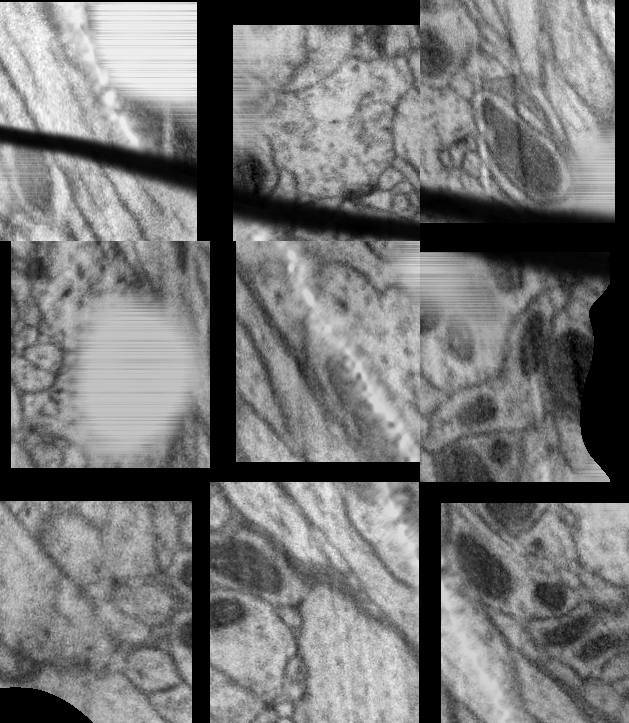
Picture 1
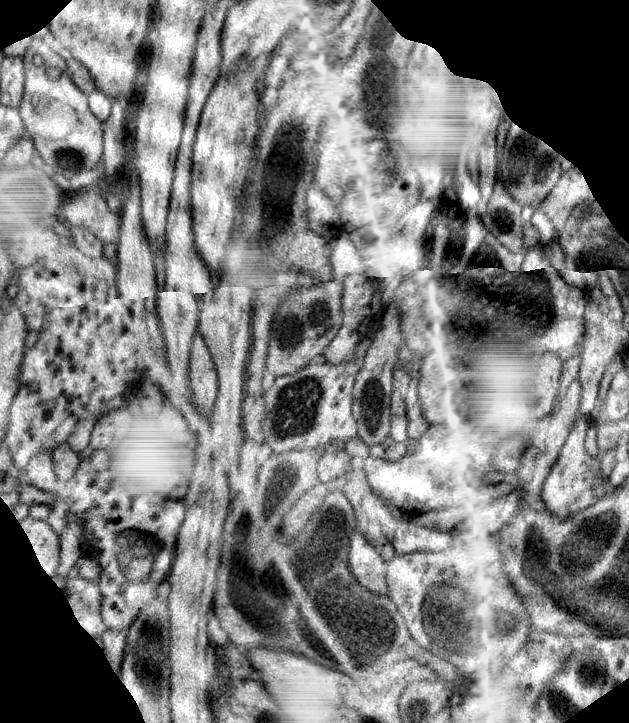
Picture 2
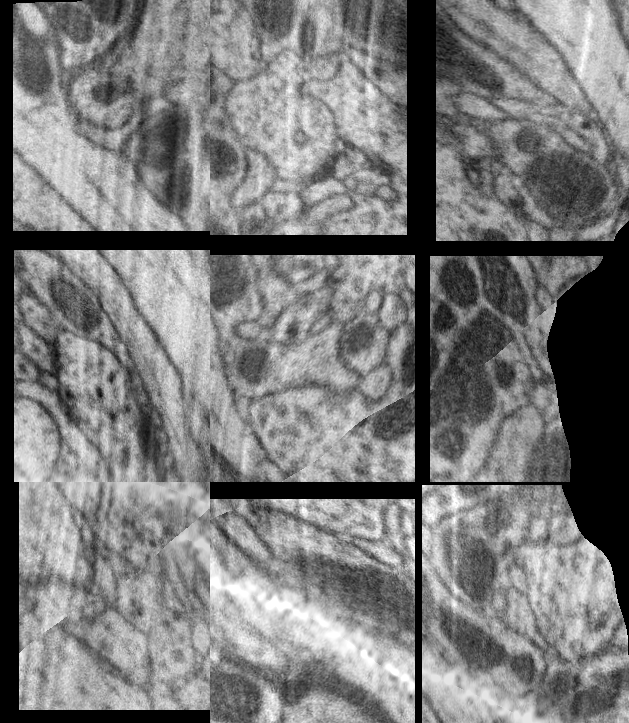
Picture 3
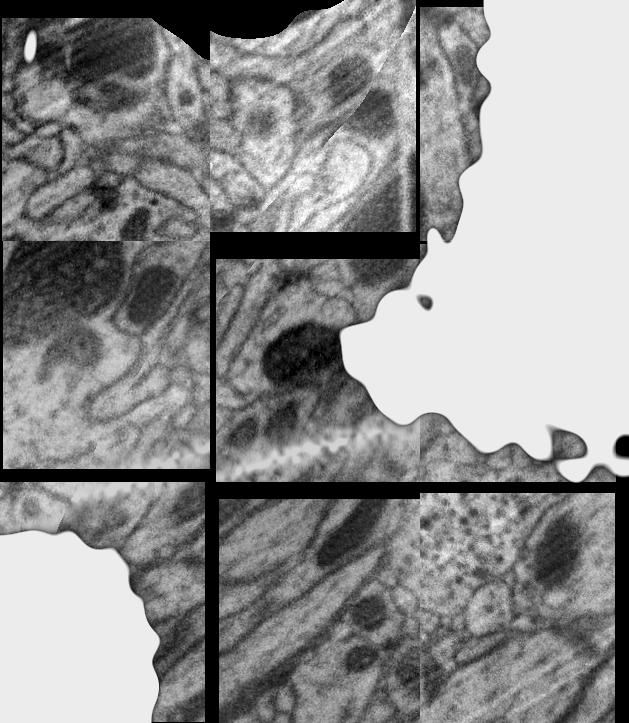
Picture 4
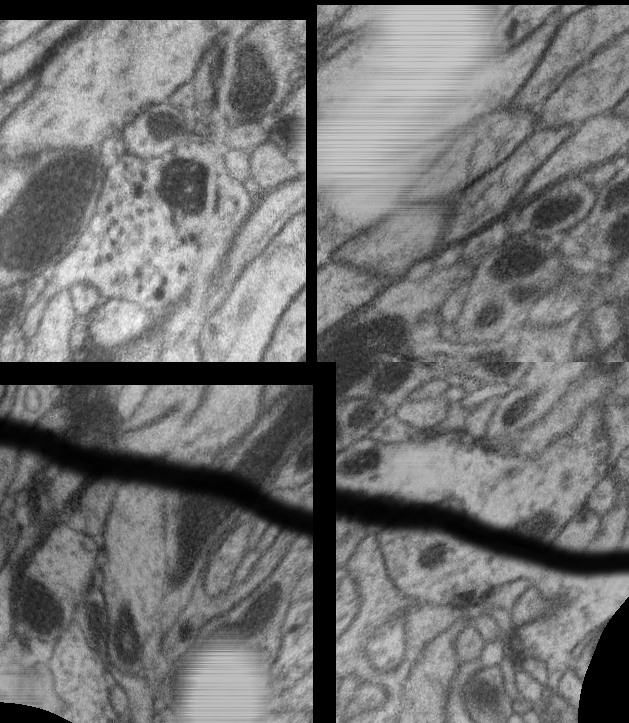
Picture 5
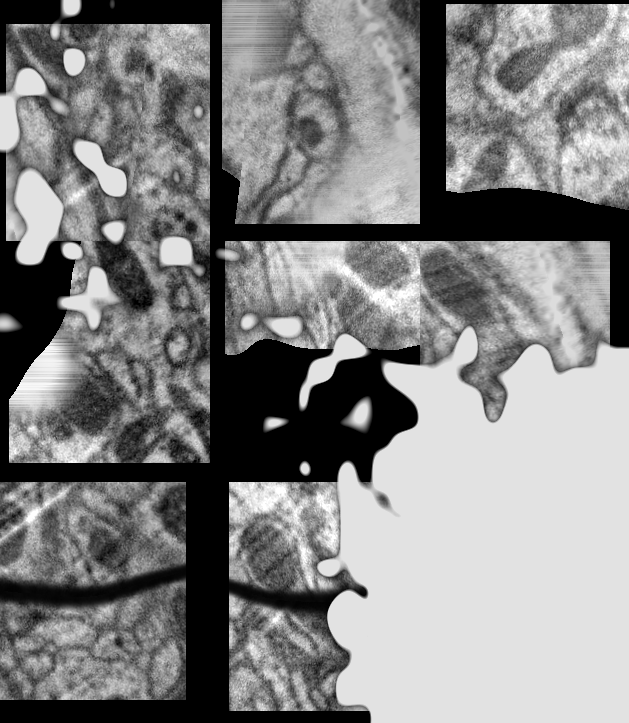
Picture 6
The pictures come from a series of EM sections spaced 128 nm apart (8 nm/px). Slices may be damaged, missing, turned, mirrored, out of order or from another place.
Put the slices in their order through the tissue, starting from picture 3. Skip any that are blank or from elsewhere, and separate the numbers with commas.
3, 1, 6, 2, 4, 5

